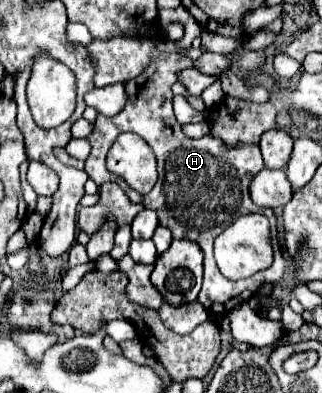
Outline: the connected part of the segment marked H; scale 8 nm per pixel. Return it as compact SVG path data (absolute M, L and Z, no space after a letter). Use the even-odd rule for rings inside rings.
M161 53L159 57L155 57L149 63L145 77L139 77L139 81L137 79L127 81L125 83L125 91L127 91L125 107L113 117L105 117L99 113L95 119L95 131L89 135L89 143L93 149L85 161L85 171L97 185L113 181L125 191L125 195L133 203L143 201L143 205L147 209L157 211L159 225L171 229L173 239L189 239L201 247L201 251L205 255L205 277L203 277L203 289L201 289L197 301L209 313L225 315L235 305L249 301L263 283L277 283L283 277L285 269L289 267L289 261L285 257L273 259L273 265L269 269L259 271L253 277L247 277L243 281L229 281L217 269L217 263L213 259L213 241L227 225L231 225L235 219L239 219L239 215L253 213L253 201L249 197L249 183L251 183L253 173L261 171L265 165L263 165L261 151L257 145L233 145L231 147L231 145L225 145L221 139L213 139L209 135L201 137L201 139L185 137L183 127L177 123L177 119L173 115L171 87L177 81L177 73L181 69L191 69L191 65L193 65L193 61L189 57L185 57L183 53ZM125 131L133 131L133 133L141 135L157 157L159 179L157 179L153 191L147 195L135 193L129 185L125 185L125 181L121 177L113 175L105 167L105 157L107 157L107 151L109 151L113 139L117 139Z

